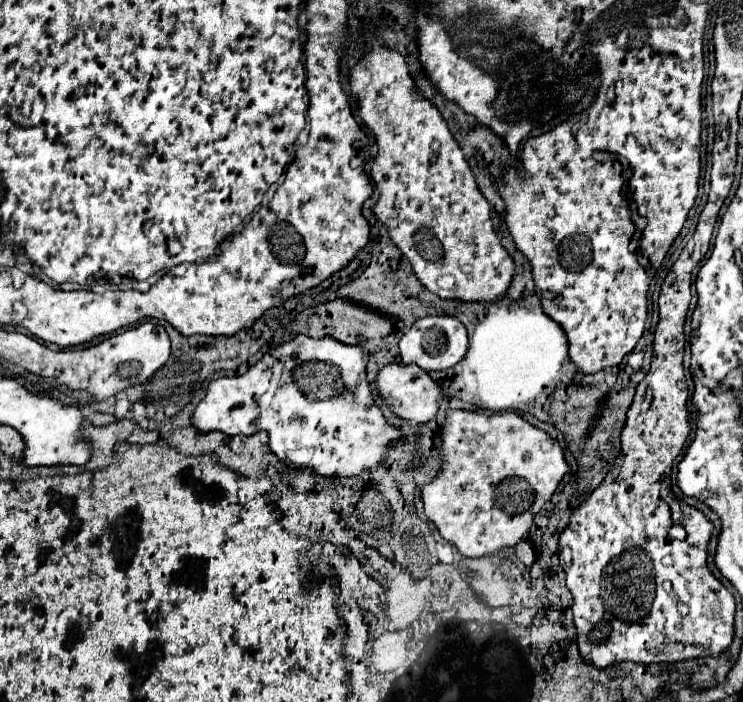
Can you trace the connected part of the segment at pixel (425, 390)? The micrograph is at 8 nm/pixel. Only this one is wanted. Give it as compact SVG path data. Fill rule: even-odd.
M389 364L389 368L379 370L379 384L381 392L385 394L385 402L399 418L411 420L413 424L429 424L435 420L439 402L443 398L443 384L433 380L427 370L419 368L417 364Z

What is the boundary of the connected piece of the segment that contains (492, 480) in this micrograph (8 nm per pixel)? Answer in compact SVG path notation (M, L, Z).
M449 410L445 426L439 428L439 436L443 440L439 448L443 470L429 486L423 488L423 506L441 536L455 544L465 558L489 556L525 540L531 532L533 518L555 494L563 476L571 472L561 444L515 412L483 414L475 410Z

